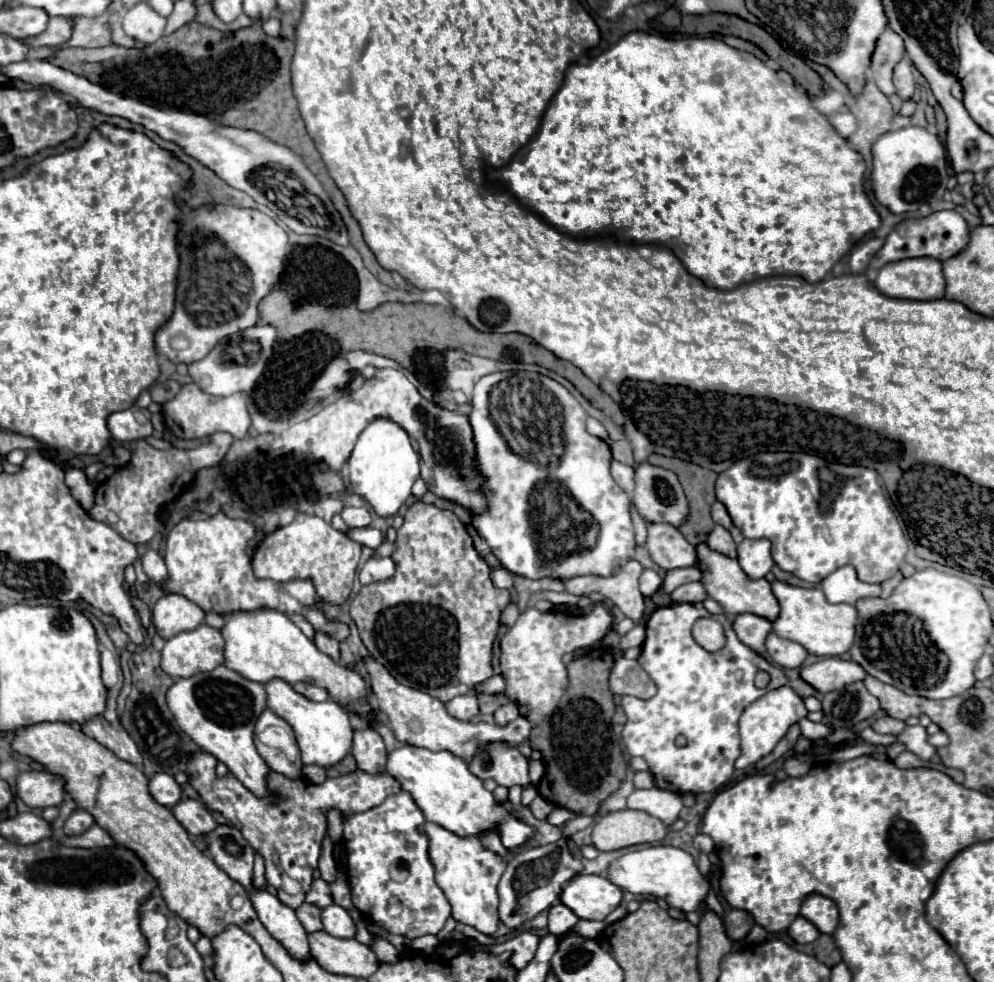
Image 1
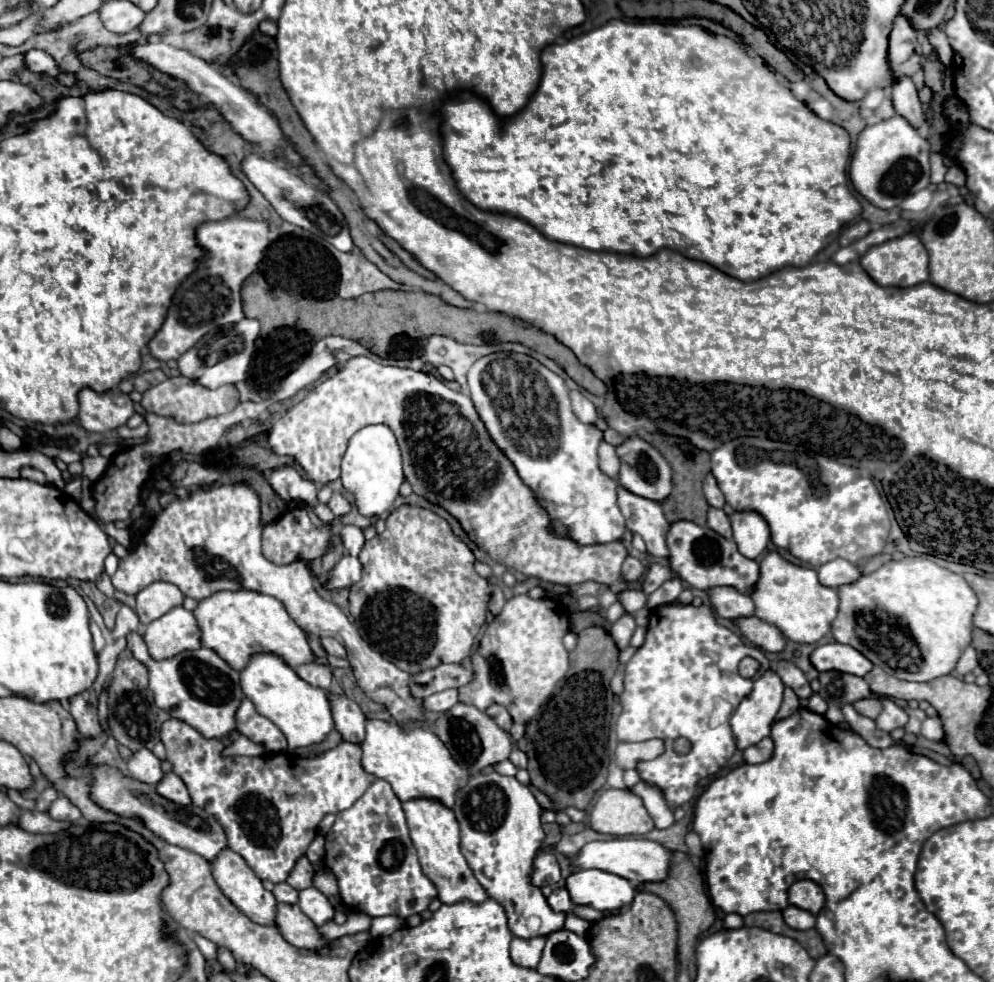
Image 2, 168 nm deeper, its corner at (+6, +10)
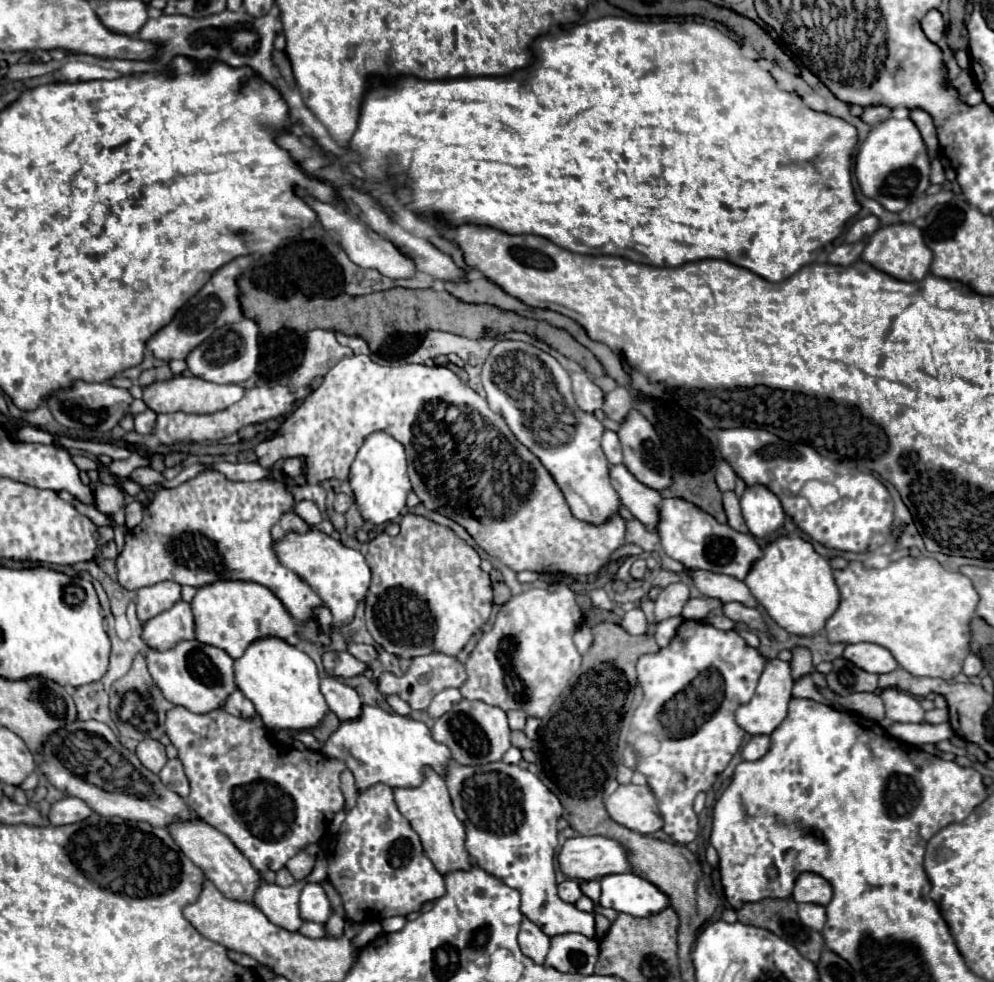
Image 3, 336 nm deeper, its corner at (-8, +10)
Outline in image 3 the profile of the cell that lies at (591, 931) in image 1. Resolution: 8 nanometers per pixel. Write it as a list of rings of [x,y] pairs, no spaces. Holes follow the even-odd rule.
[[[523,918],[521,932],[519,932],[519,946],[521,946],[521,952],[525,956],[529,956],[537,964],[543,964],[545,956],[547,956],[547,950],[551,946],[551,940],[549,940],[549,936],[545,936],[539,930],[537,924]]]

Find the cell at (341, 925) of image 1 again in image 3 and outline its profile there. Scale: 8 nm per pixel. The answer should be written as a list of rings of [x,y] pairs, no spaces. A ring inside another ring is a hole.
[[[307,882],[301,890],[299,906],[301,906],[301,918],[305,918],[309,922],[327,922],[333,914],[331,902],[321,884]]]

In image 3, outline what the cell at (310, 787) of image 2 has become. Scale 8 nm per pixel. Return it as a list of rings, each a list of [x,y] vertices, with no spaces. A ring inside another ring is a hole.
[[[175,706],[167,712],[165,728],[191,782],[187,804],[197,812],[197,816],[223,832],[261,874],[267,870],[277,872],[285,868],[285,864],[303,848],[323,840],[335,812],[343,810],[345,796],[341,790],[341,772],[347,770],[347,764],[339,758],[327,758],[315,750],[289,750],[287,754],[279,752],[269,742],[267,730],[259,716],[245,720],[223,710],[193,714],[183,706]]]

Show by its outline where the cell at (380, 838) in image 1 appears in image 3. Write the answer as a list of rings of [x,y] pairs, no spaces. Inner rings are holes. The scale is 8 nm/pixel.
[[[381,782],[359,794],[357,806],[329,844],[327,862],[329,882],[343,898],[345,918],[353,922],[407,916],[419,912],[425,902],[443,896],[443,876],[423,852],[417,832],[395,806],[393,788]]]

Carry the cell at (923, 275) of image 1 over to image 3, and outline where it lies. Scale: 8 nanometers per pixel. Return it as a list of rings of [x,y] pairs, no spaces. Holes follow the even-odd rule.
[[[891,224],[885,228],[879,228],[867,248],[861,256],[865,262],[875,266],[877,270],[883,270],[885,274],[891,274],[893,278],[899,278],[903,282],[919,282],[931,272],[931,250],[927,250],[927,244],[923,242],[923,232],[915,228],[913,224]]]

